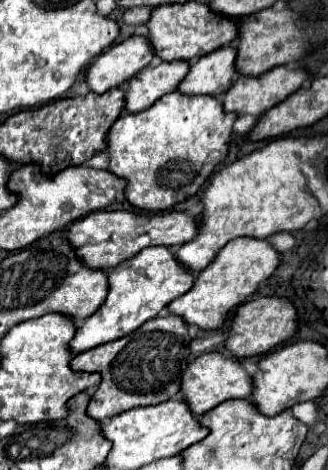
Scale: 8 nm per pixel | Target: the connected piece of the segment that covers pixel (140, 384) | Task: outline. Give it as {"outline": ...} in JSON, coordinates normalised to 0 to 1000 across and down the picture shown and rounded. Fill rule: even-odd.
{"outline":[[[509,670],[454,679],[399,713],[381,713],[351,730],[320,730],[314,738],[229,755],[216,764],[223,789],[308,798],[308,819],[265,862],[265,883],[290,896],[320,896],[412,866],[485,862],[497,853],[540,849],[546,798],[582,772],[576,726],[570,691],[552,679],[534,679],[534,670]]]}

